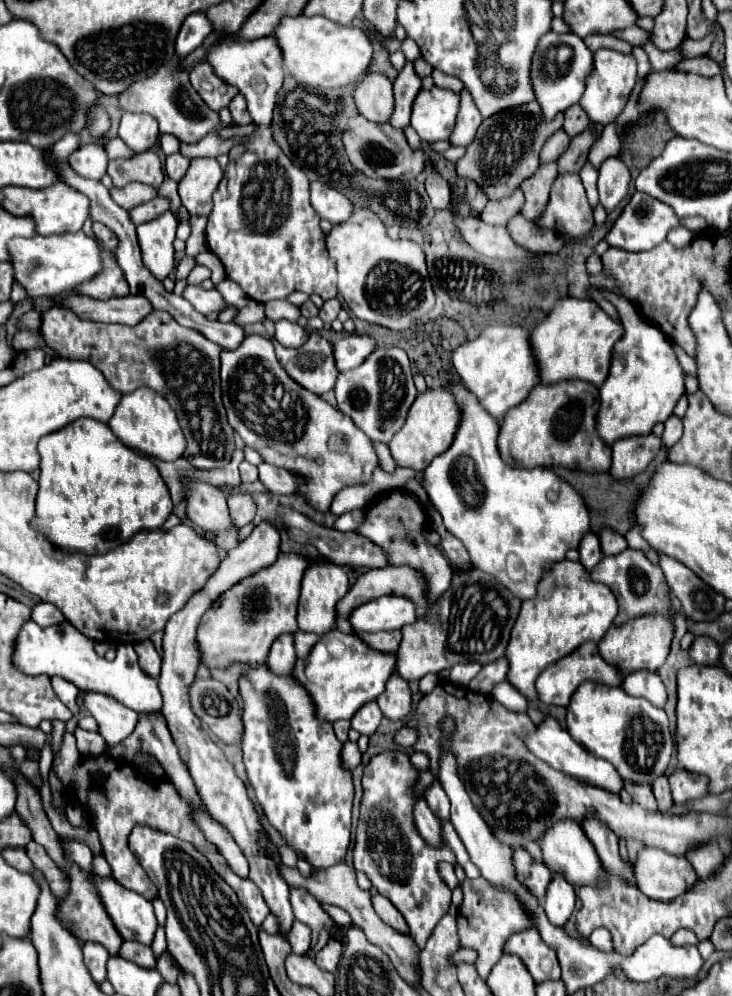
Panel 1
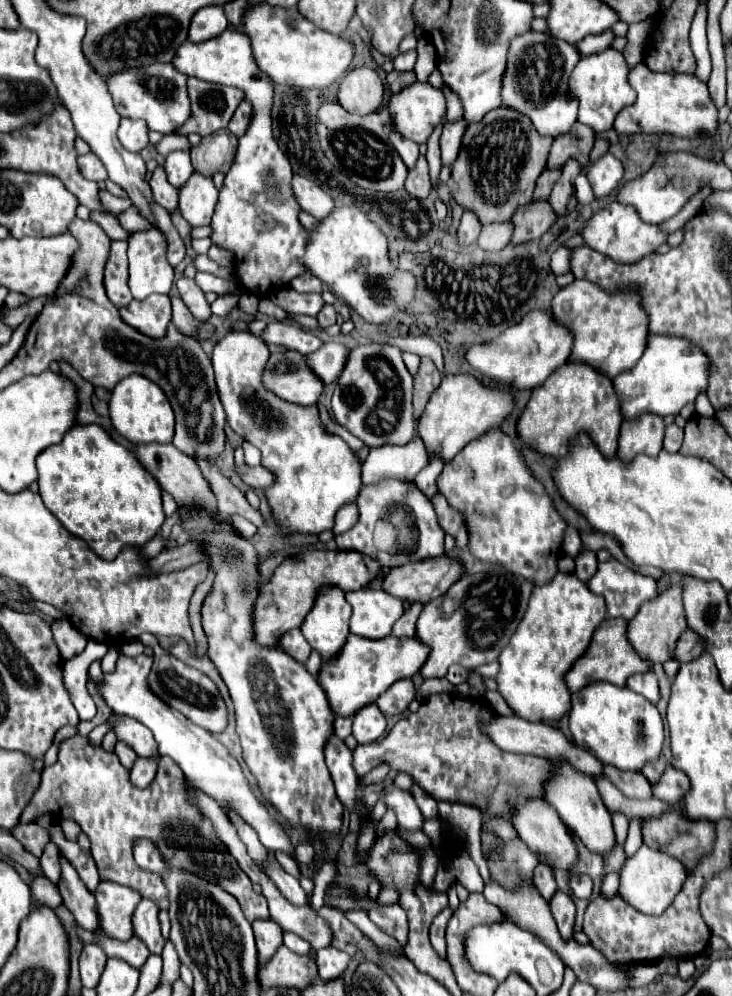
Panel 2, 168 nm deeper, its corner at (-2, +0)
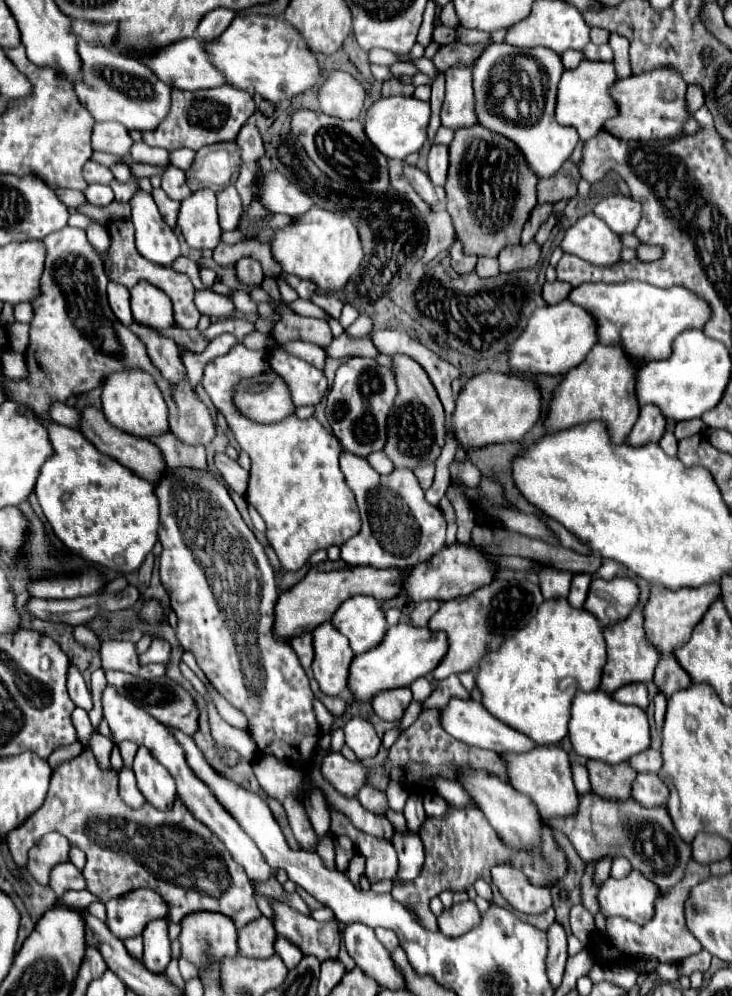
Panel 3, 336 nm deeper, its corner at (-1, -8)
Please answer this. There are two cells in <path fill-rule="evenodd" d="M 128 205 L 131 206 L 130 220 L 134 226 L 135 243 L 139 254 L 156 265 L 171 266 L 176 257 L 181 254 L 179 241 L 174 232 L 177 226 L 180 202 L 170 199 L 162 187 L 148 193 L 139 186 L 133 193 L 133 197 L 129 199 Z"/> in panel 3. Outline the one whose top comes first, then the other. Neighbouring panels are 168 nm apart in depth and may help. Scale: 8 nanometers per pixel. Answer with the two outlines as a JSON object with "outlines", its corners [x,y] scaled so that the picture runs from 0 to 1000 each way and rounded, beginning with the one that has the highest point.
{"outlines":[[[[187,188],[175,206],[179,207],[178,221],[190,255],[213,266],[234,267],[247,255],[245,242],[238,229],[231,228],[220,217],[208,193]]],[[[221,188],[209,190],[208,198],[210,199],[210,202],[217,209],[217,213],[220,213],[220,217],[223,217],[225,224],[228,224],[231,228],[239,230],[246,212],[246,203],[232,200],[230,196],[225,195]]]]}

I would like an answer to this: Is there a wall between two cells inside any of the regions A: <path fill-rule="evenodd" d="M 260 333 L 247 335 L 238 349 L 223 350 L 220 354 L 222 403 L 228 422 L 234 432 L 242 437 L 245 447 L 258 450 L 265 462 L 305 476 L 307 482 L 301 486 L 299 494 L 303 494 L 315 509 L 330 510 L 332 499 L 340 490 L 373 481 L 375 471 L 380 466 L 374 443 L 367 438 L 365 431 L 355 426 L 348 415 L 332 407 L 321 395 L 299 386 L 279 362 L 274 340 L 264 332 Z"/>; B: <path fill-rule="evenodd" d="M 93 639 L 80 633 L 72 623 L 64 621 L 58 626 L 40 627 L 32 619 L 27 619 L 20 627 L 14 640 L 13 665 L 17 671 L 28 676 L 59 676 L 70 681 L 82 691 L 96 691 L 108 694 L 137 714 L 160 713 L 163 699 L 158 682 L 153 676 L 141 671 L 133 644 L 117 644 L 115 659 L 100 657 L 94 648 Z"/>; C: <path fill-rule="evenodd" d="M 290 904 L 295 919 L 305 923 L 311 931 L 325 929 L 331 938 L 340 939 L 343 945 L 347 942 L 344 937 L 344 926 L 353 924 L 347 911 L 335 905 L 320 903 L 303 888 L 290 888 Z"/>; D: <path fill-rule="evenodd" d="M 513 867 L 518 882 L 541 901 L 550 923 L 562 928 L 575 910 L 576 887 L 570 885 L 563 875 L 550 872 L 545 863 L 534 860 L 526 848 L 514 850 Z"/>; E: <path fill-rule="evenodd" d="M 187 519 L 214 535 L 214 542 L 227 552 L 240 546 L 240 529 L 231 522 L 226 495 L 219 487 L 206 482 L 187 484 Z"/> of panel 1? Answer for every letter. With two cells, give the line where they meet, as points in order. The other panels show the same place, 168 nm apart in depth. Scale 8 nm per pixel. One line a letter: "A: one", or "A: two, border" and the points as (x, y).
A: one
B: one
C: two, border (320, 903), (331, 916), (343, 927)
D: two, border (554, 873), (549, 880), (542, 902)
E: one

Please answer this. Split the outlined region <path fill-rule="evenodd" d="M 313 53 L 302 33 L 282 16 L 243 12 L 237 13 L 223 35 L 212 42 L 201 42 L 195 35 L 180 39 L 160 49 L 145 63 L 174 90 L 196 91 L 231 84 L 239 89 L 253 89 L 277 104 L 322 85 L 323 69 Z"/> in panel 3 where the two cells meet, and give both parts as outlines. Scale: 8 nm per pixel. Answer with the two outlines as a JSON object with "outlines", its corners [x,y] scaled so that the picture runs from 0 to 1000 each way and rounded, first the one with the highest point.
{"outlines":[[[[324,13],[313,27],[290,42],[279,42],[291,64],[303,71],[310,84],[346,89],[362,100],[378,104],[411,97],[443,82],[441,69],[413,33],[385,16]]],[[[266,35],[223,47],[198,63],[212,75],[217,76],[217,79],[223,80],[223,83],[228,83],[238,90],[268,91],[311,85],[307,75],[291,64],[290,56],[280,49],[279,42],[272,41]]]]}

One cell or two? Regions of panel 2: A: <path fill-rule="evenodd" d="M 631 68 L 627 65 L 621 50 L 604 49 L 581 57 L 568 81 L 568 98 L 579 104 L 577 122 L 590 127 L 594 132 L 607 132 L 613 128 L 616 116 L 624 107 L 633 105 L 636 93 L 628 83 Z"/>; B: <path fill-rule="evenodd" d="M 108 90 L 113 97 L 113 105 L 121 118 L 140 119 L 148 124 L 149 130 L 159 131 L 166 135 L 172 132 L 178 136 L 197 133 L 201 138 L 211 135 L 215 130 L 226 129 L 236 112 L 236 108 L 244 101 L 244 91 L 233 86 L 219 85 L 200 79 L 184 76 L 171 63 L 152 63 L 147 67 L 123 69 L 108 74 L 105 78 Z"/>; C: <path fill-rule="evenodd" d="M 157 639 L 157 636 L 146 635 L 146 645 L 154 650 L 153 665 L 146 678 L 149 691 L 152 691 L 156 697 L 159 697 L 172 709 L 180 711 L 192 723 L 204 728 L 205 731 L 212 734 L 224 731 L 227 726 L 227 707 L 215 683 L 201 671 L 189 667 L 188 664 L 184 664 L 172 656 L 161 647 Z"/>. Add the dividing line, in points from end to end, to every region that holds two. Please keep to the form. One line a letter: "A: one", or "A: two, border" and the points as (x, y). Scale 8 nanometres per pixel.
A: one
B: two, border (188, 78), (186, 80), (186, 91), (190, 103), (190, 117), (173, 132)
C: one

